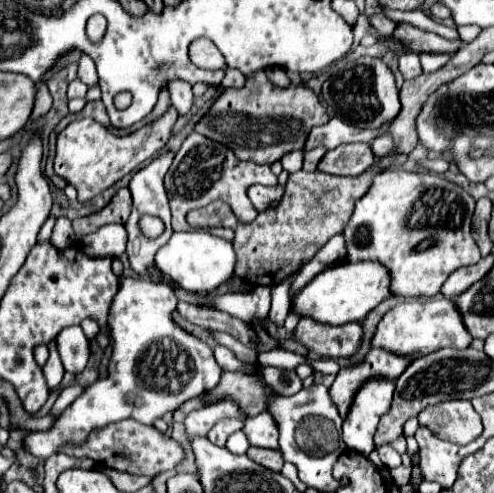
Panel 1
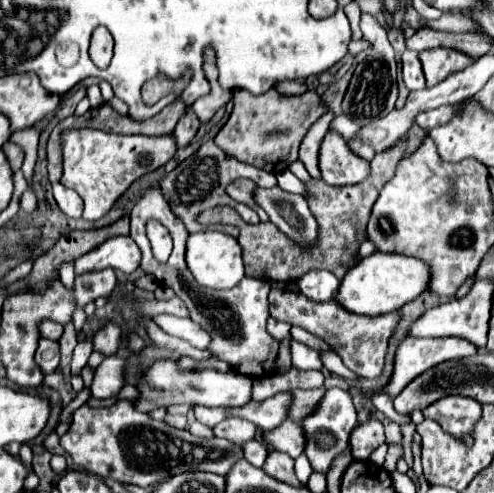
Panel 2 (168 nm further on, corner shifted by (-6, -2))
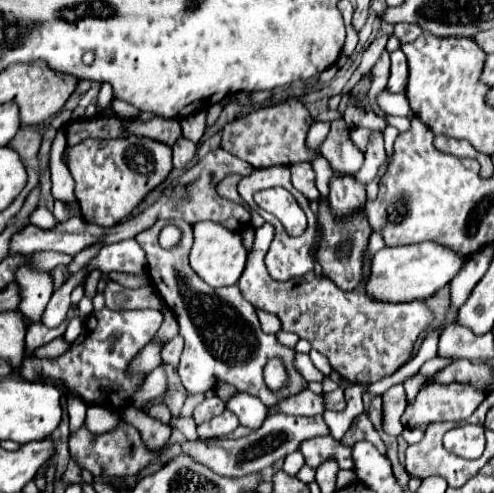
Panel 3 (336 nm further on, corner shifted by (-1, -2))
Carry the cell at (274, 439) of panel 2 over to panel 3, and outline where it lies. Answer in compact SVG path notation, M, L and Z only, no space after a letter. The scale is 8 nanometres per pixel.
M322 436L322 438L308 440L306 444L302 444L300 452L304 454L306 464L310 468L318 468L326 460L336 460L338 466L346 468L346 470L354 468L352 446L344 446L340 440L334 440L332 436Z

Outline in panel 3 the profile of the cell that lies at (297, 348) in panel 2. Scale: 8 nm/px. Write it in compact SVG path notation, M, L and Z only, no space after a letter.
M310 350L310 358L312 358L312 362L314 362L314 366L324 374L324 376L328 376L330 372L332 372L332 366L330 366L330 362L328 362L328 358L324 356L324 354L320 354L318 350Z

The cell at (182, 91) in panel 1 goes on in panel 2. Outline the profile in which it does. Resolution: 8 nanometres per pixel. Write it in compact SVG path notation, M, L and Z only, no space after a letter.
M187 106L185 108L185 114L181 116L181 120L177 122L177 128L175 128L175 136L177 136L177 146L183 148L191 142L191 138L195 136L197 128L199 128L199 118L197 114L193 112L193 106Z

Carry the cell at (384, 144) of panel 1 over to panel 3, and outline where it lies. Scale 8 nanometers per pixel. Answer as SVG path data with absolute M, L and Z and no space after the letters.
M334 120L328 138L320 146L320 154L338 174L356 174L364 164L364 154L350 142L344 120Z

